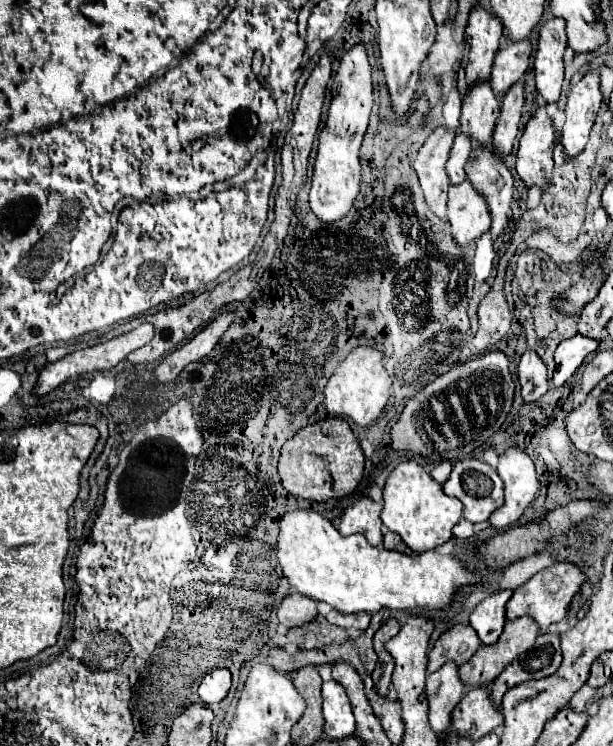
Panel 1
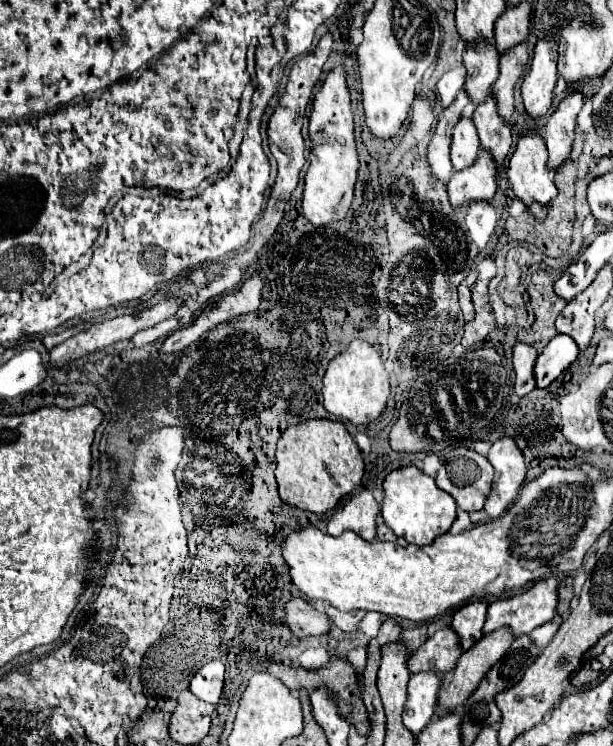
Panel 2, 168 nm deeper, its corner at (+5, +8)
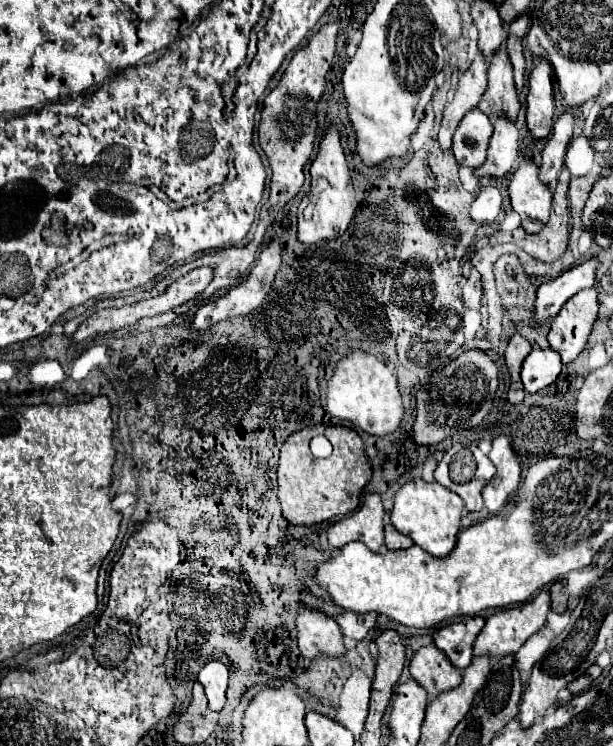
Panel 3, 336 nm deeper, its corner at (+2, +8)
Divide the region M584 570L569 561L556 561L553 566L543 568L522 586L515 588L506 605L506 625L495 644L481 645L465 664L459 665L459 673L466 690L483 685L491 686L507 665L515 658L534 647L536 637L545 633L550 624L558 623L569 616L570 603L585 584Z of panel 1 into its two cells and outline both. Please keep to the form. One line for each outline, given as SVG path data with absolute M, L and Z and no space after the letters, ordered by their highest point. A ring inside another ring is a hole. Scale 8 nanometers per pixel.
M556 561L553 566L543 568L525 584L514 589L506 605L506 619L532 616L542 629L542 633L545 633L550 624L558 623L569 616L570 603L585 582L586 574L580 566L569 561Z
M527 615L507 620L503 628L504 631L502 631L502 635L500 635L495 644L481 645L480 648L474 651L474 655L470 657L470 660L467 660L465 664L459 665L459 673L466 690L483 685L491 686L494 679L500 676L500 673L507 668L507 665L510 665L515 658L534 647L536 637L542 633L542 629L534 621L534 618Z

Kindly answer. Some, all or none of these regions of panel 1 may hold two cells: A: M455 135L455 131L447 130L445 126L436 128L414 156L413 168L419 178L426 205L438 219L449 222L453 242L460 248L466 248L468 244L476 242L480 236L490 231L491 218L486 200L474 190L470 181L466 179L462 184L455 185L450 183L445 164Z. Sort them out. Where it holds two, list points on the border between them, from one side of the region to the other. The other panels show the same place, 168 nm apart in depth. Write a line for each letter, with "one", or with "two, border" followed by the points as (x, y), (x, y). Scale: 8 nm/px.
A: two, border (450, 184), (446, 194), (446, 219)

